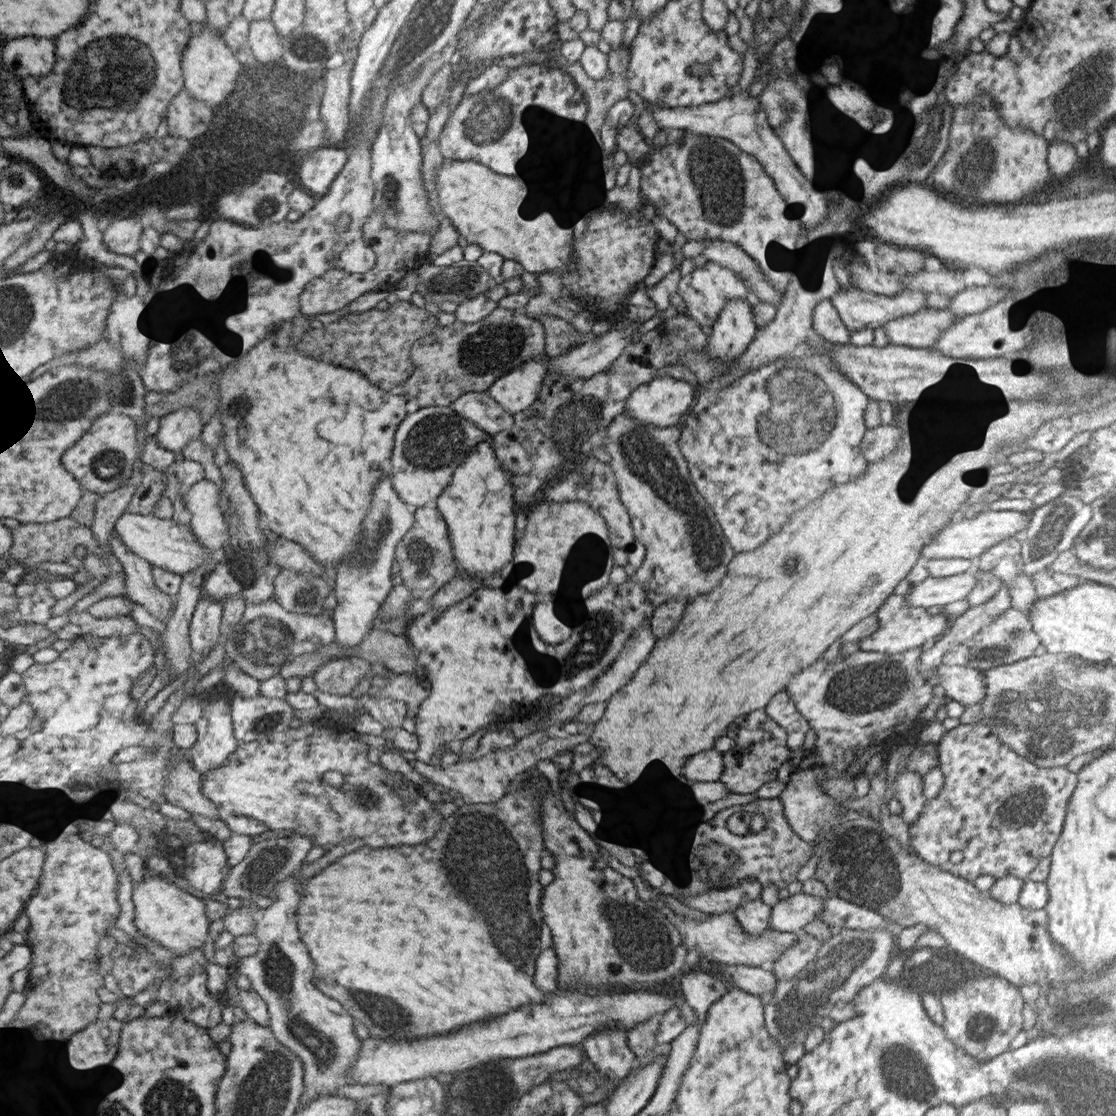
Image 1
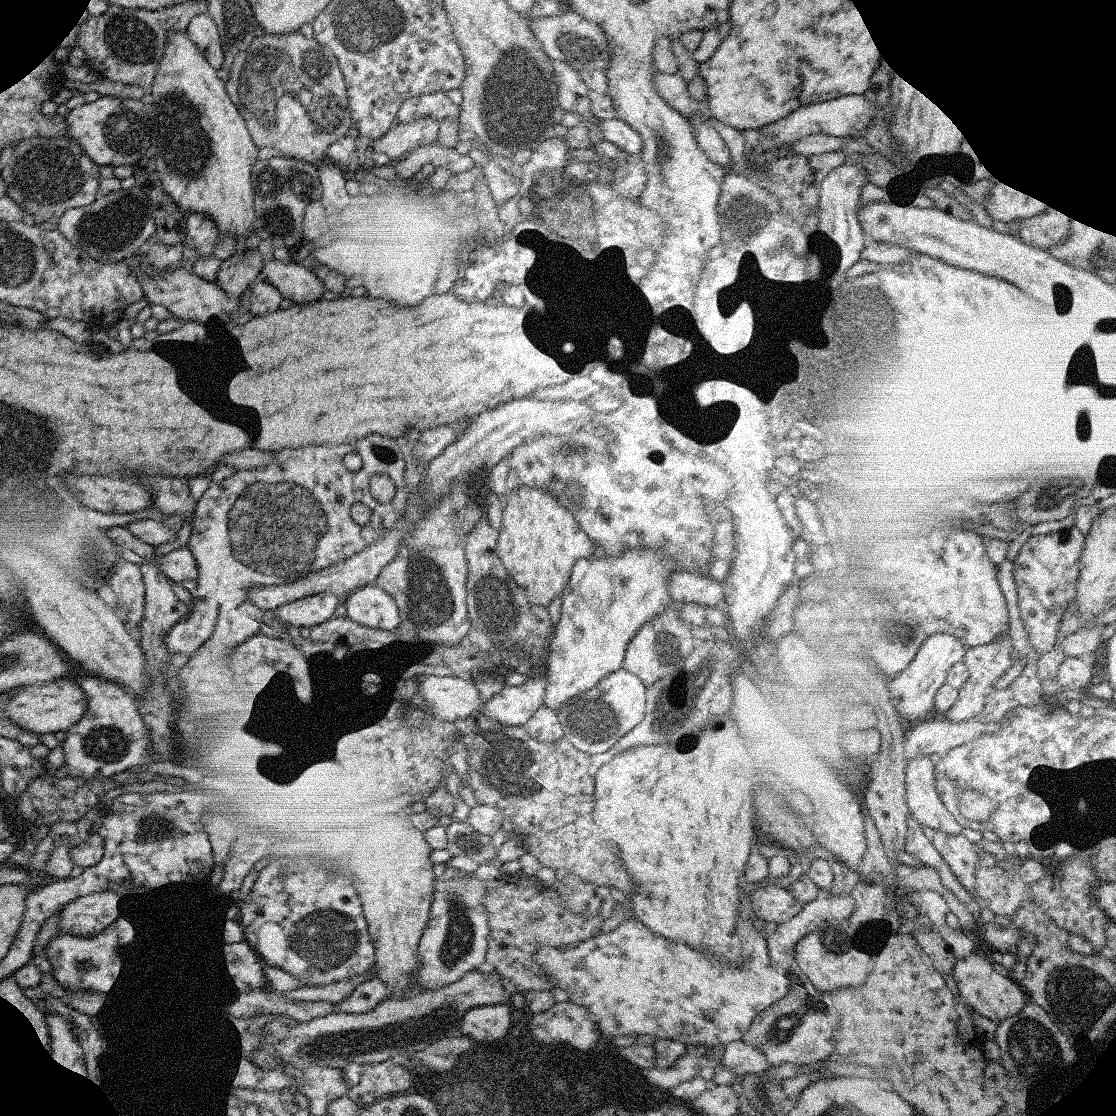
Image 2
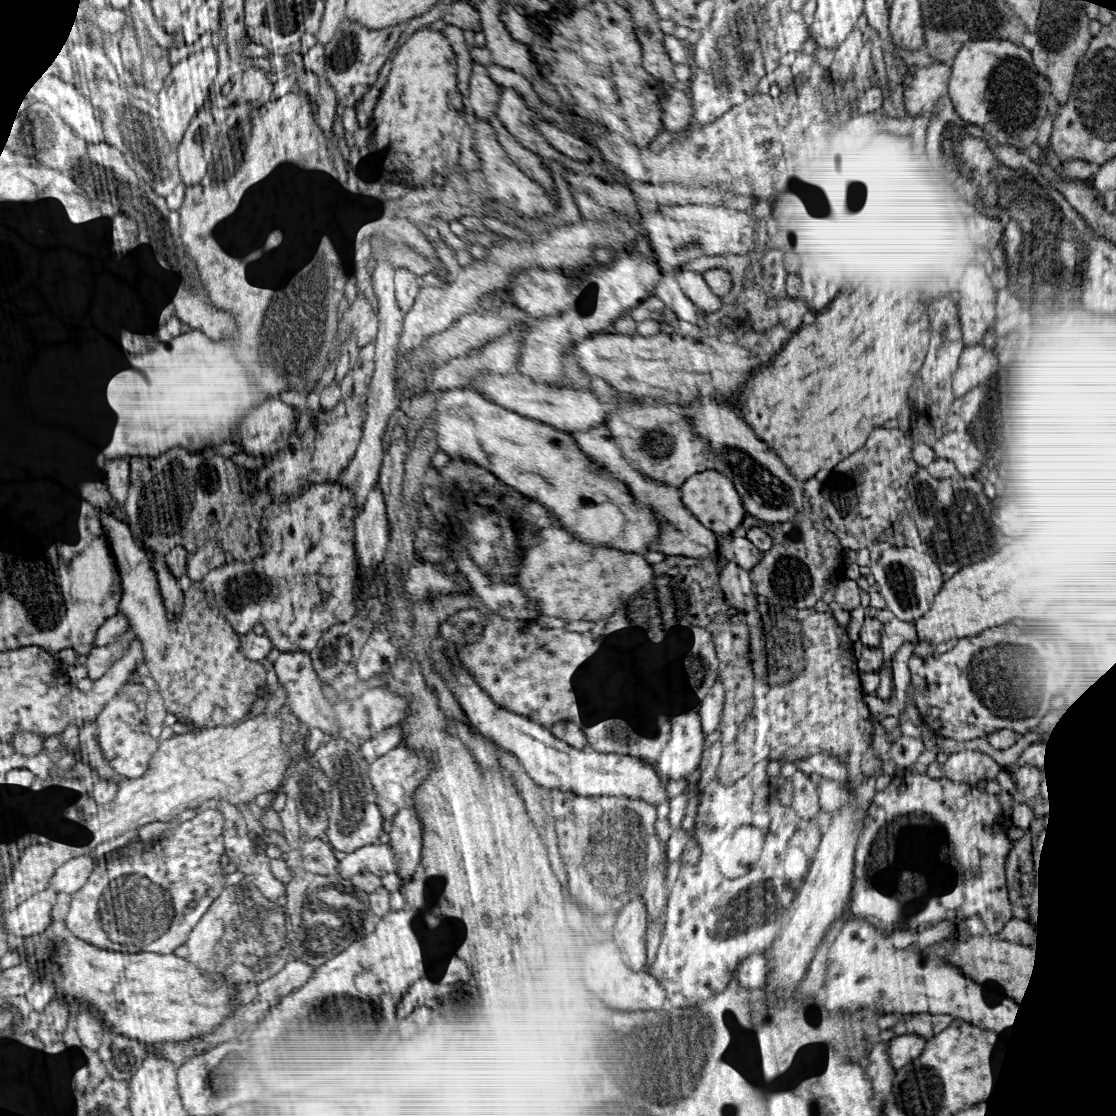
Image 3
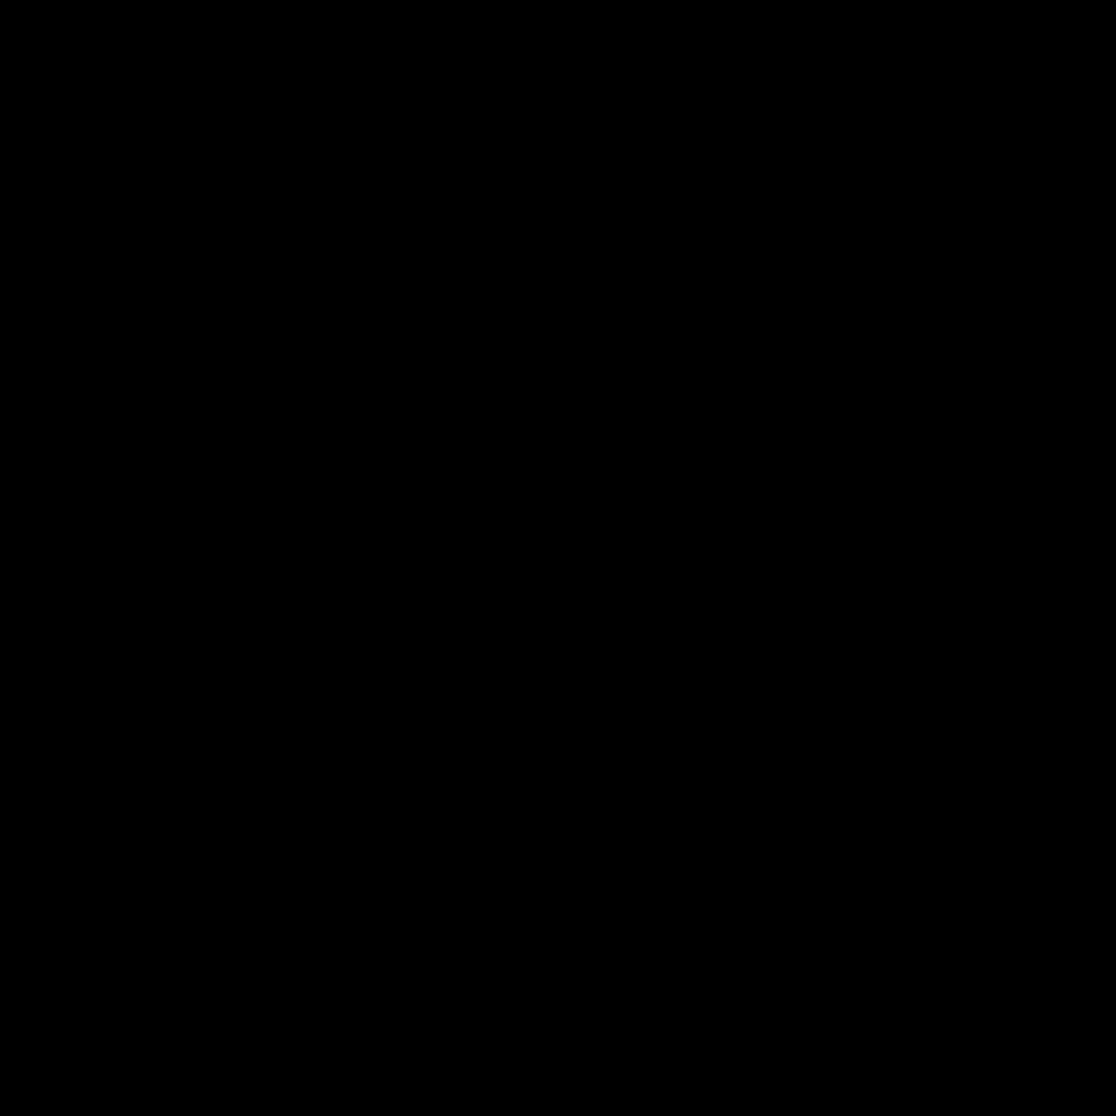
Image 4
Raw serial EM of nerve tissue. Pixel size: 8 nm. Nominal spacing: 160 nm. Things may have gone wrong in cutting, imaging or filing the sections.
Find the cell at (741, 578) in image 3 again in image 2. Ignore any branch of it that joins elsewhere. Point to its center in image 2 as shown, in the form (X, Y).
(450, 697)

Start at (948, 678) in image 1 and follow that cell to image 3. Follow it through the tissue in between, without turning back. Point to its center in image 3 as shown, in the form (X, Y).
(377, 859)

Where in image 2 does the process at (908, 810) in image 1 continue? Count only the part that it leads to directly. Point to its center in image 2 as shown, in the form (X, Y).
(396, 142)

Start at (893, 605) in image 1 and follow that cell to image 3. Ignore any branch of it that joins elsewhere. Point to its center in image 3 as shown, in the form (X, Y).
(355, 823)

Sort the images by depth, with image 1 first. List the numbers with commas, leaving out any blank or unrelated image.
1, 2, 3

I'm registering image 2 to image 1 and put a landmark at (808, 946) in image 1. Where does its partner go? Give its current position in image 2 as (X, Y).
(629, 96)

